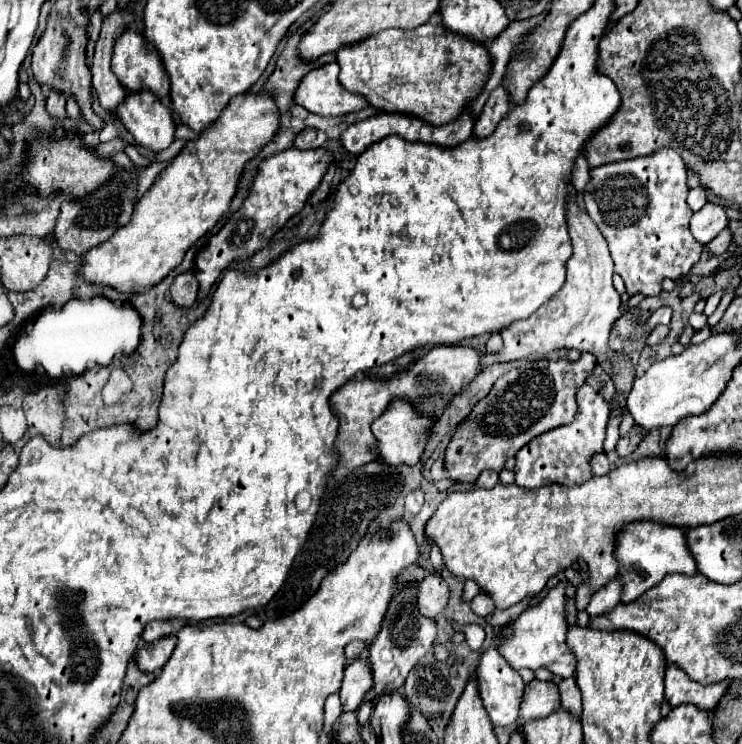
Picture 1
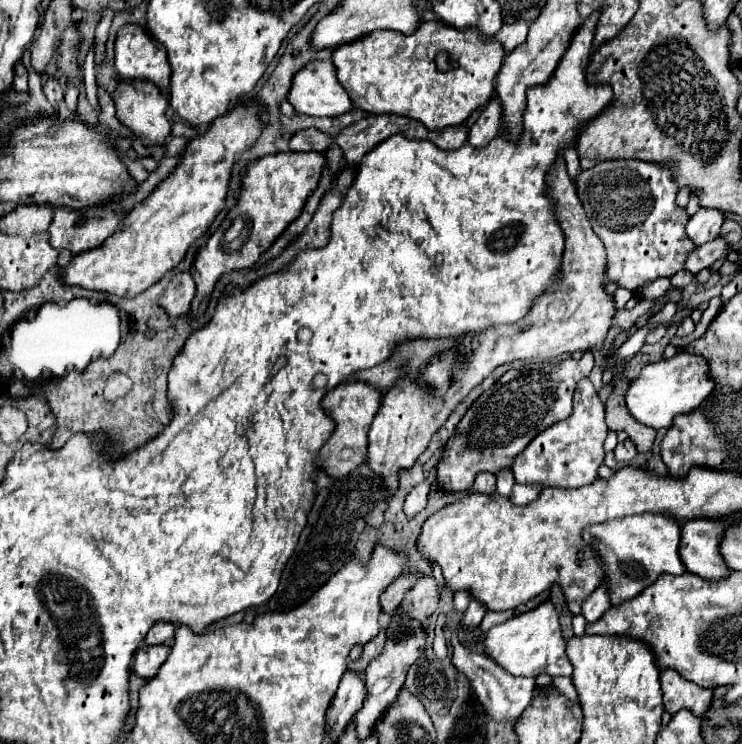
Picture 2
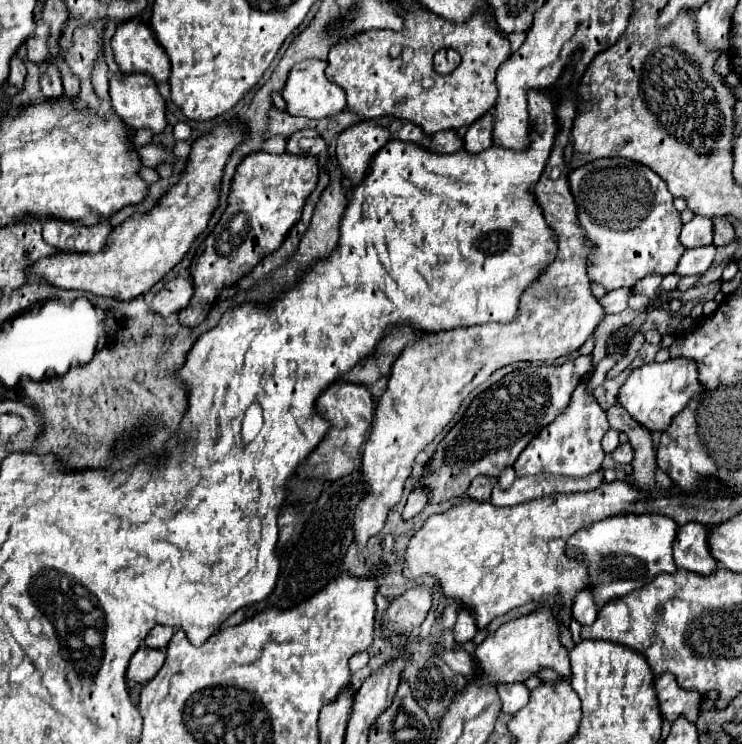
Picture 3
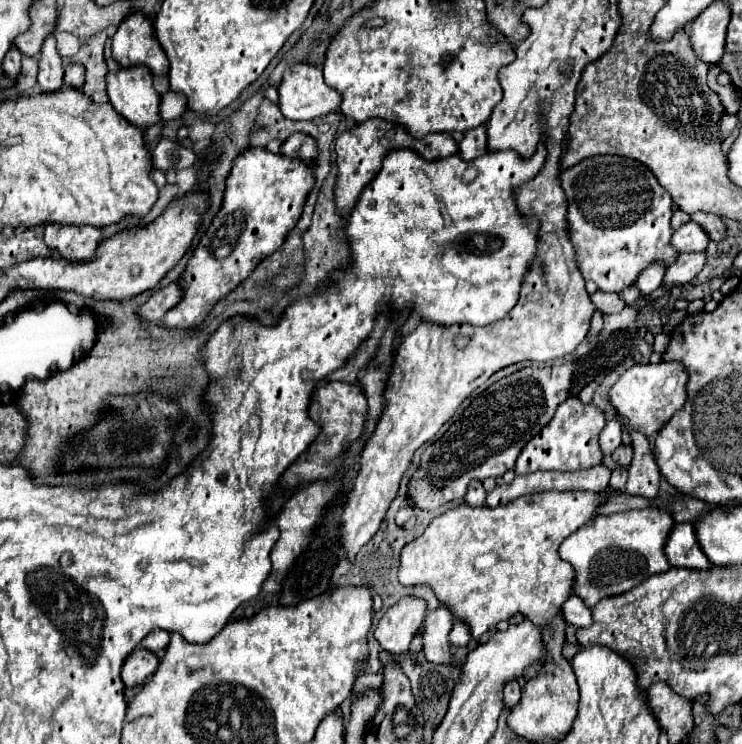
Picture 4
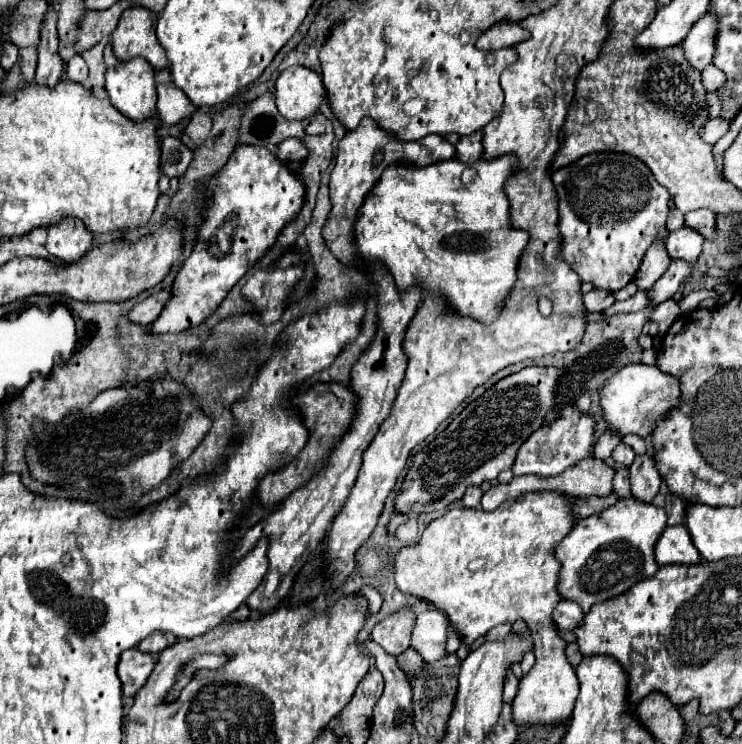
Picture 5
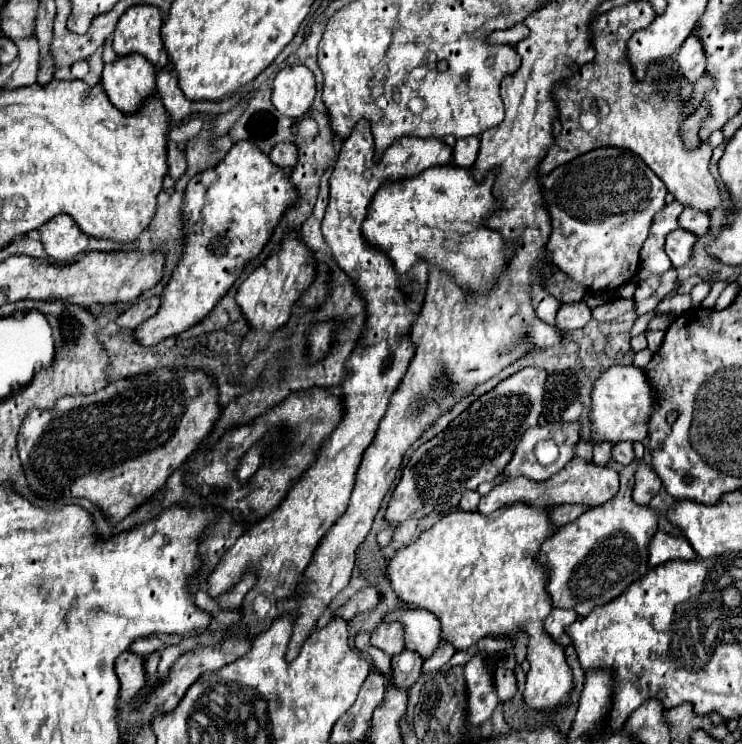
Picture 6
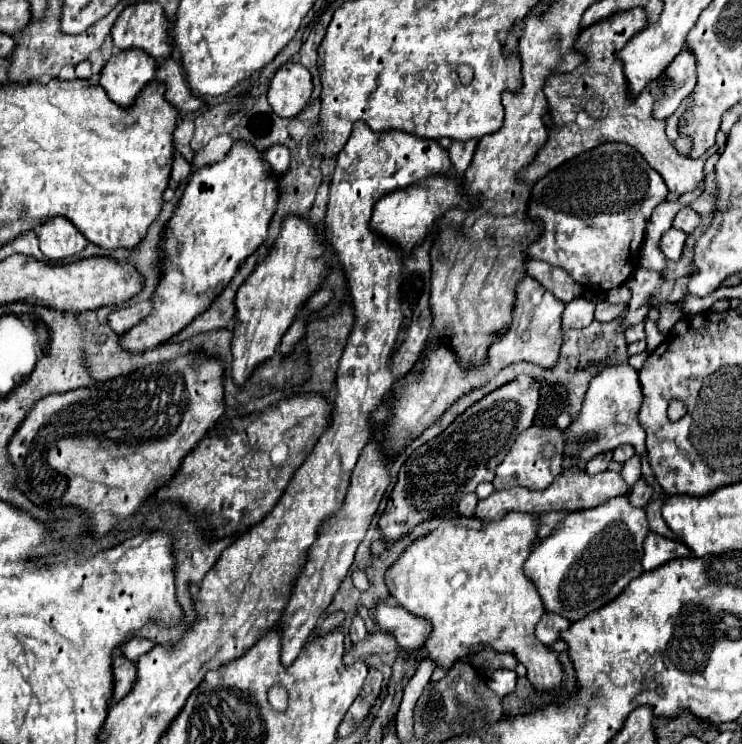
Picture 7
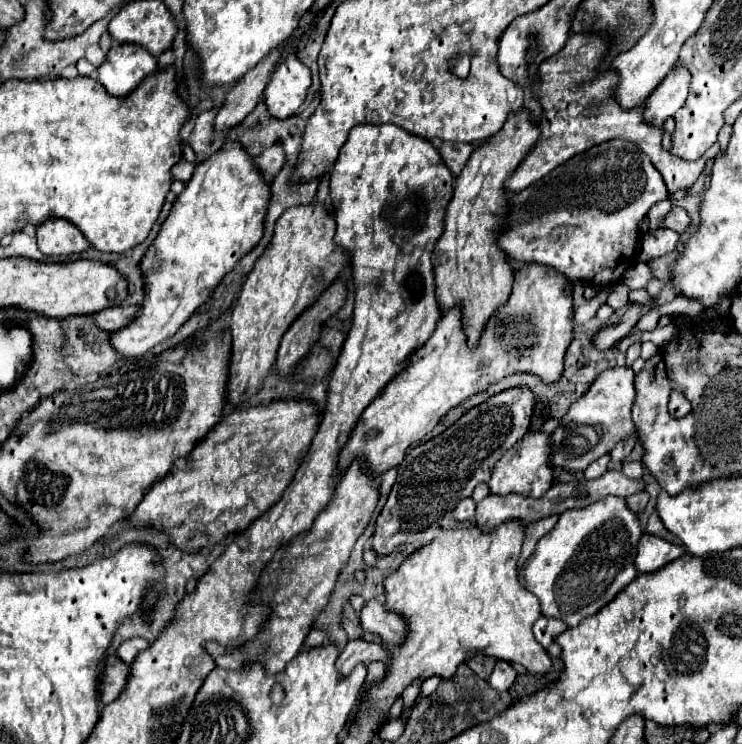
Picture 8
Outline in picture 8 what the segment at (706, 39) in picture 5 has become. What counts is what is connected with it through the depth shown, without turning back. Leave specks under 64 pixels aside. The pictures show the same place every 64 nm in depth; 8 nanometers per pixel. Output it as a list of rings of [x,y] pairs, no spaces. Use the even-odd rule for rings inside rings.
[[[676,64],[670,74],[662,80],[662,84],[650,94],[646,100],[644,118],[654,126],[662,126],[666,118],[674,116],[678,108],[682,108],[688,90],[690,90],[692,74],[684,64]]]

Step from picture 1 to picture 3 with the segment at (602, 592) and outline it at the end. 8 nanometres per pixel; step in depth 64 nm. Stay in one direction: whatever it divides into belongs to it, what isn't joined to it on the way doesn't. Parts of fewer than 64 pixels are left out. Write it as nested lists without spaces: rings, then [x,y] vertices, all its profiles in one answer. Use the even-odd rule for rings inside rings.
[[[590,590],[580,592],[580,596],[576,596],[576,600],[574,600],[572,610],[574,610],[574,618],[580,624],[592,624],[598,616],[598,610],[600,610],[594,600],[594,592],[590,592]]]

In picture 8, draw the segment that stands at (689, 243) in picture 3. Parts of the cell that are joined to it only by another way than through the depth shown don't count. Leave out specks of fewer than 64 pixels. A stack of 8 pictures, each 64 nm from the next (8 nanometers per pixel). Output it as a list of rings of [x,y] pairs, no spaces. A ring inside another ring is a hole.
[[[660,228],[656,234],[652,236],[642,236],[640,244],[638,244],[638,252],[640,252],[640,260],[648,260],[648,258],[658,258],[664,254],[670,254],[678,248],[680,242],[680,234],[668,228]]]

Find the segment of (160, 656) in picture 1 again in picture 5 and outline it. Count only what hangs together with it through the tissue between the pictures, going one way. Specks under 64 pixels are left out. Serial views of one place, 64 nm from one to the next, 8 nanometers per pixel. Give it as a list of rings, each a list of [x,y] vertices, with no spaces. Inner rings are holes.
[[[138,648],[126,650],[118,662],[118,676],[122,680],[124,696],[136,696],[136,692],[146,684],[148,676],[156,666],[156,656],[140,652]]]

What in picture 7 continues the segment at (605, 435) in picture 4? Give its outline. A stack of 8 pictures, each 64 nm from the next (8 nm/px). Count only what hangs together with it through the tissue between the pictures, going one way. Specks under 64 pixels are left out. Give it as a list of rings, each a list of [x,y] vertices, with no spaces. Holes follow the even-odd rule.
[[[602,452],[602,454],[594,456],[594,458],[586,464],[588,474],[598,474],[598,472],[606,470],[606,468],[608,468],[608,464],[610,464],[610,460],[612,460],[612,452]]]

